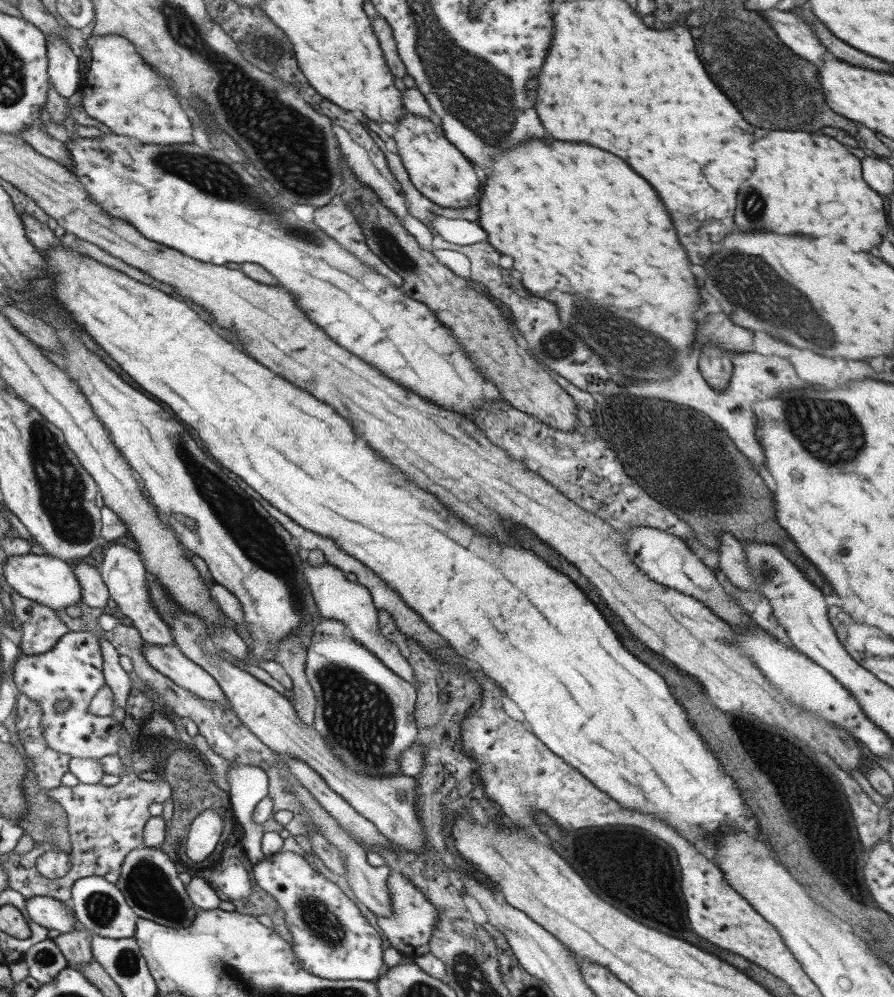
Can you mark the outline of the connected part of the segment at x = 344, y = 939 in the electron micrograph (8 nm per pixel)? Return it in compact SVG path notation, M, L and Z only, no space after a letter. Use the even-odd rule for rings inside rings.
M277 852L253 866L255 884L277 900L285 912L285 926L291 932L295 958L303 970L321 980L365 980L381 976L383 952L381 934L377 934L355 904L323 876L319 876L301 856L293 852Z

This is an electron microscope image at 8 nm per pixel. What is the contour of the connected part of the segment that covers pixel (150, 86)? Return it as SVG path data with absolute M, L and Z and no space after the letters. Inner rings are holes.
M91 36L85 46L89 50L91 62L89 62L89 70L85 78L79 82L77 92L83 94L81 106L91 118L95 118L97 122L103 122L111 130L111 134L137 138L143 144L193 144L191 124L187 120L189 114L185 114L179 108L177 98L173 96L171 82L167 82L157 72L153 72L155 68L151 68L143 60L143 56L135 50L135 44L131 44L129 40L121 36L101 36L101 38Z

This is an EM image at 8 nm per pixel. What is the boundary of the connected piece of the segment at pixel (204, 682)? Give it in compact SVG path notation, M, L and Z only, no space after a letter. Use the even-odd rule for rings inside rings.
M145 644L143 656L159 674L167 676L183 690L209 702L227 704L227 698L221 686L215 682L215 678L207 674L201 666L197 666L193 660L185 658L175 644L165 644L165 646Z

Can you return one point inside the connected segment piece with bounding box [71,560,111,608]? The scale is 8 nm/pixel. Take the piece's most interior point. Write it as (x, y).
(94, 592)

